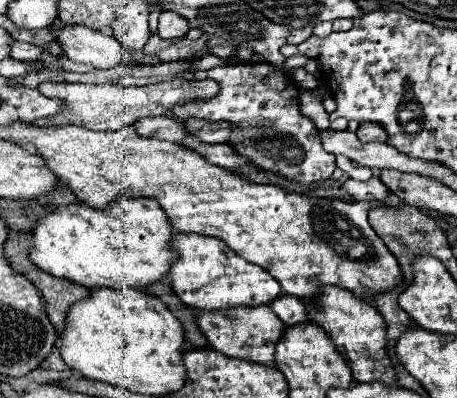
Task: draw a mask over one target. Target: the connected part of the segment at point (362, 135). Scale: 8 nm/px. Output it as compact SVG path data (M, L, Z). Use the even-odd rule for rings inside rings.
M360 122L360 128L356 134L360 142L386 142L386 132L382 130L382 126L374 122Z

